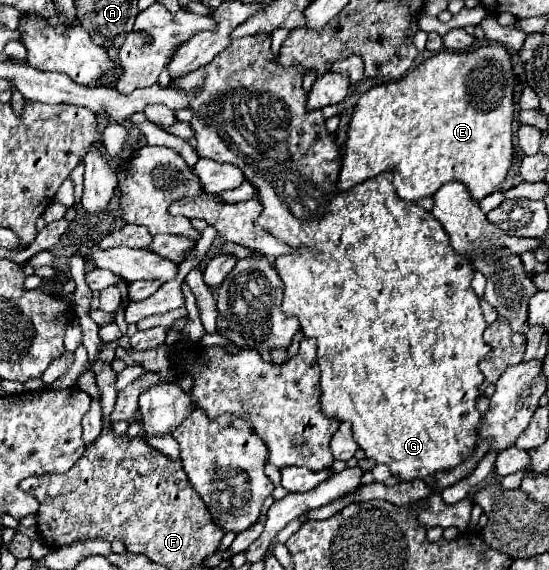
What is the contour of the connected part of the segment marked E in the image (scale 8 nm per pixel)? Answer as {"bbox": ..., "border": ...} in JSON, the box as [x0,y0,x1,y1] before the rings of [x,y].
{"bbox":[338,44,514,202],"border":[[[500,44],[480,46],[472,52],[440,52],[400,80],[374,86],[358,100],[348,124],[338,188],[352,188],[380,172],[392,172],[392,184],[394,188],[400,188],[400,198],[406,202],[434,196],[440,186],[452,180],[462,182],[474,200],[486,198],[500,190],[514,156],[512,94],[512,62],[508,50]]]}

